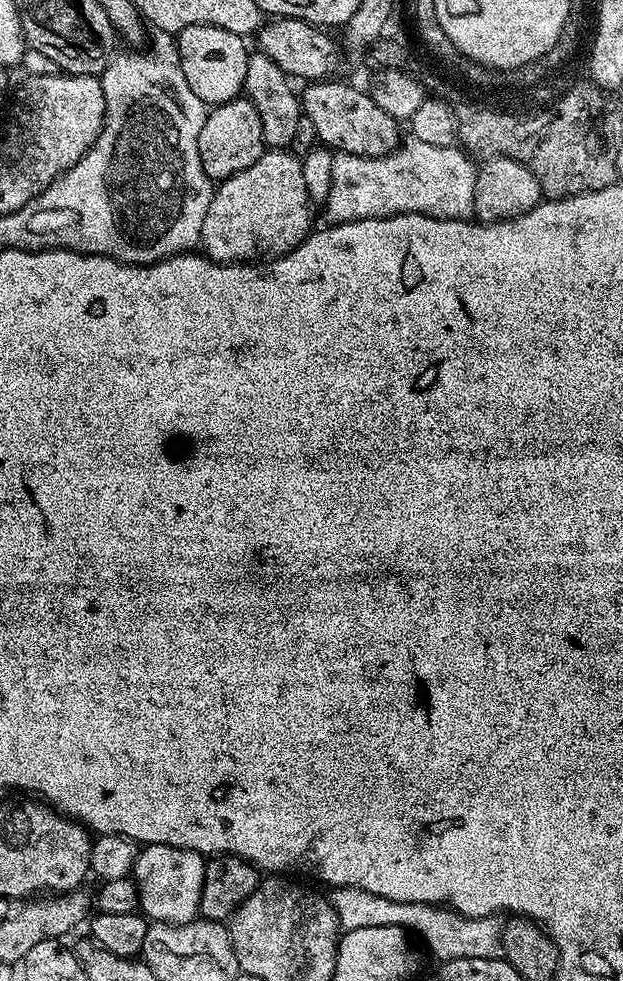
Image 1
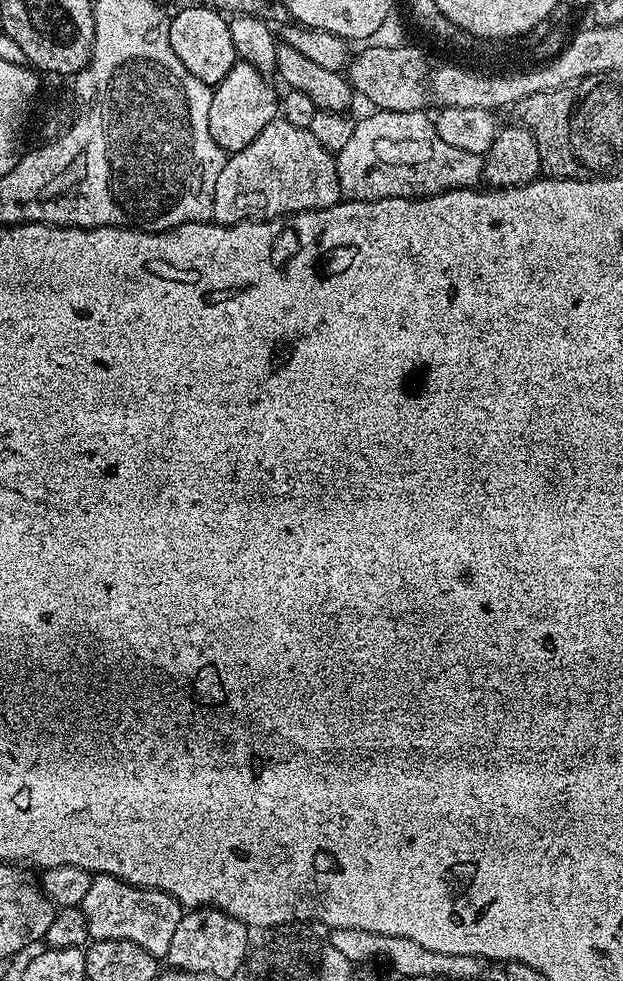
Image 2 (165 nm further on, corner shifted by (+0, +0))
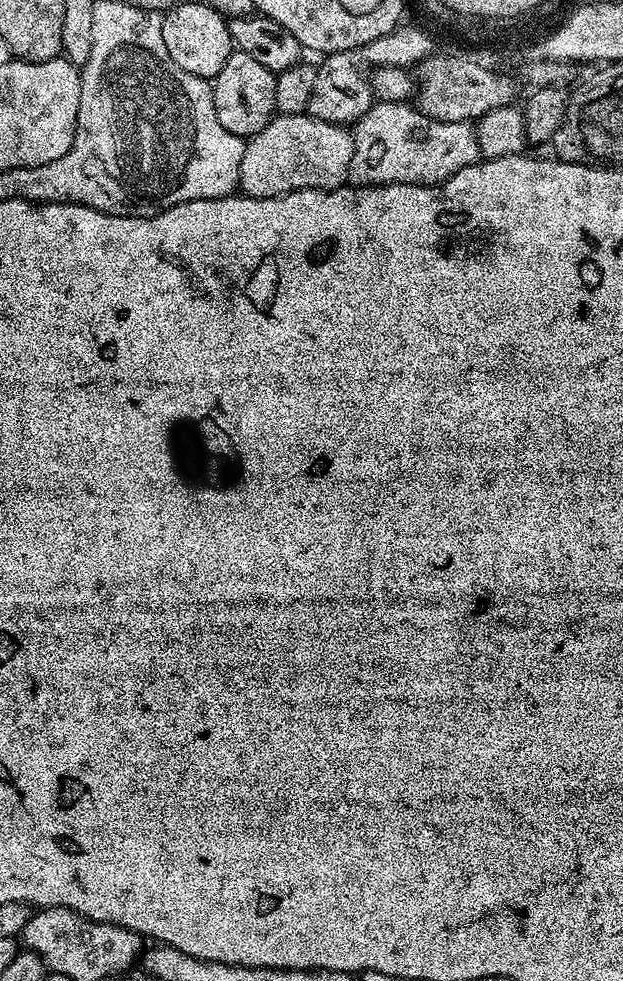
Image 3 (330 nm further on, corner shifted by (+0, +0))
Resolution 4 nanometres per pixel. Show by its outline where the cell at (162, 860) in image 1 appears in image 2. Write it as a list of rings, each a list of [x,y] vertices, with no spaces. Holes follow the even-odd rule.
[[[99,874],[93,875],[82,907],[92,940],[129,940],[157,958],[167,957],[170,941],[174,939],[178,922],[185,914],[185,909],[169,892],[158,888],[136,888],[117,876]]]

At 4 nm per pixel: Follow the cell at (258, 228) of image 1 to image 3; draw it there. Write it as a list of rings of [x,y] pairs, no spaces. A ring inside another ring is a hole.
[[[277,114],[257,136],[251,137],[245,143],[238,188],[243,195],[254,198],[274,198],[284,196],[287,192],[297,192],[307,188],[318,190],[342,188],[349,179],[353,158],[354,138],[345,125],[322,122],[307,114],[298,116]]]

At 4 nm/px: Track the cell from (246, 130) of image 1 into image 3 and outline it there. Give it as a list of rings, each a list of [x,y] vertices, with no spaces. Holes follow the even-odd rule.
[[[234,50],[230,58],[226,58],[226,66],[214,78],[211,85],[214,98],[214,114],[218,114],[218,122],[230,130],[230,134],[238,134],[245,138],[257,136],[263,128],[277,115],[274,102],[274,86],[276,73],[266,70],[262,62],[250,58],[250,54]]]

